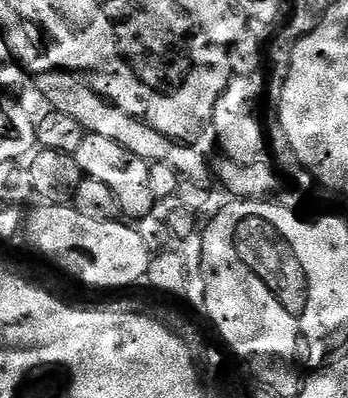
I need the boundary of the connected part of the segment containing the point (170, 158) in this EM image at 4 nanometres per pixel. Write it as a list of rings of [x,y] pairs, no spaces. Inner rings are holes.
[[[64,69],[56,70],[49,71],[37,79],[37,91],[49,102],[48,106],[52,110],[67,113],[67,117],[79,121],[79,125],[83,125],[88,134],[107,137],[118,145],[123,145],[123,149],[135,153],[135,157],[143,157],[143,161],[149,164],[169,165],[177,171],[181,179],[190,179],[191,182],[202,185],[208,184],[208,179],[211,179],[211,163],[210,160],[205,160],[203,152],[196,151],[196,146],[168,139],[166,135],[159,133],[159,129],[151,129],[151,125],[147,125],[143,120],[123,113],[123,109],[106,101],[80,74]]]

